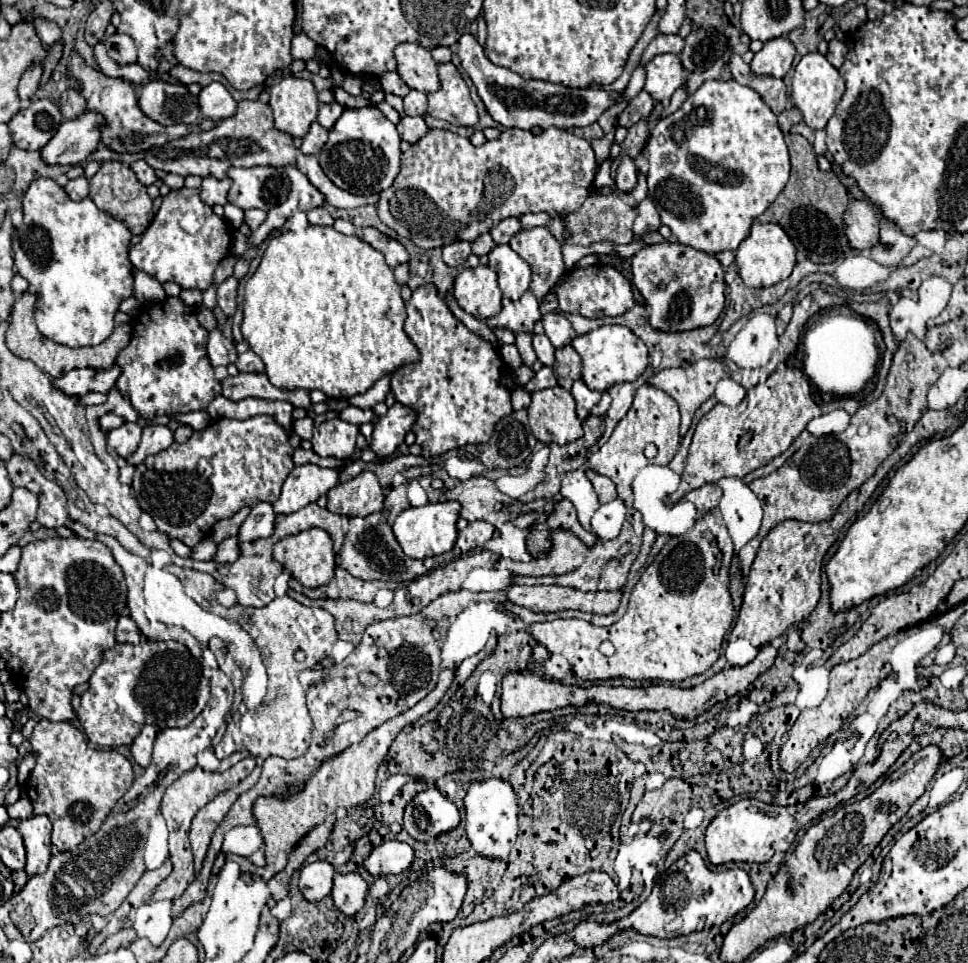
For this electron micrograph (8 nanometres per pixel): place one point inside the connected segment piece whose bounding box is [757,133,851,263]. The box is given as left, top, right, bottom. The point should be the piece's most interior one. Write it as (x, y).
(810, 209)

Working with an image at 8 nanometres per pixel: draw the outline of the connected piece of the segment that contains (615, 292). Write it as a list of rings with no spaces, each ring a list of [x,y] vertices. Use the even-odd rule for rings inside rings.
[[[593,265],[593,267],[581,267],[575,273],[571,273],[569,281],[563,283],[557,291],[557,303],[563,313],[577,313],[589,319],[601,319],[607,315],[623,315],[633,305],[633,291],[631,281],[625,279],[617,269],[609,265]]]

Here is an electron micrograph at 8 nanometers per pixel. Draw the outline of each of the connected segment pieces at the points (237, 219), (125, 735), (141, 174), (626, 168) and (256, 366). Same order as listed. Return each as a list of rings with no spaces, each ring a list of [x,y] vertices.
[[[227,203],[227,205],[225,205],[225,219],[227,219],[233,227],[241,227],[241,223],[243,223],[245,215],[243,215],[243,211],[241,211],[239,207],[235,207],[235,205]]]
[[[145,641],[139,645],[117,643],[113,649],[105,651],[103,661],[97,665],[89,679],[89,689],[81,695],[81,707],[77,719],[91,743],[101,747],[131,745],[139,735],[143,725],[155,727],[187,727],[207,705],[211,697],[209,681],[203,677],[199,661],[189,653],[189,649],[177,641]]]
[[[141,159],[141,161],[135,161],[135,163],[131,163],[131,169],[135,171],[135,175],[137,175],[137,179],[143,183],[143,185],[151,185],[151,183],[155,183],[157,181],[157,177],[155,177],[155,171]]]
[[[625,157],[617,169],[617,177],[615,177],[615,187],[619,193],[629,193],[637,183],[637,169],[635,169],[635,161],[631,157]]]
[[[251,349],[245,351],[245,353],[241,353],[235,365],[237,365],[237,369],[243,371],[243,373],[263,373],[263,371],[265,371],[261,357],[255,355]]]

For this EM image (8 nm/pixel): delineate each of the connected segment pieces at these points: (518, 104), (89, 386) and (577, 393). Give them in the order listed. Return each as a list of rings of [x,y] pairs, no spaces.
[[[465,33],[457,41],[457,55],[461,59],[463,69],[473,79],[479,97],[483,99],[489,115],[501,123],[503,127],[519,127],[519,129],[531,129],[535,125],[547,129],[547,127],[587,127],[595,123],[603,111],[613,107],[615,103],[623,101],[621,91],[605,91],[601,87],[587,87],[587,89],[571,89],[547,81],[527,81],[521,75],[493,65],[485,53],[483,47],[477,43],[477,39],[471,33]]]
[[[113,363],[113,367],[109,367],[109,369],[85,367],[85,369],[73,369],[71,373],[65,373],[63,377],[55,379],[55,387],[59,387],[63,393],[67,393],[71,397],[81,397],[87,391],[107,393],[113,387],[109,383],[115,383],[117,377],[119,377],[117,363]]]
[[[581,379],[573,383],[573,389],[571,389],[575,401],[577,401],[577,417],[583,421],[591,415],[591,409],[599,403],[601,399],[601,393],[599,391],[593,391],[589,389]]]

